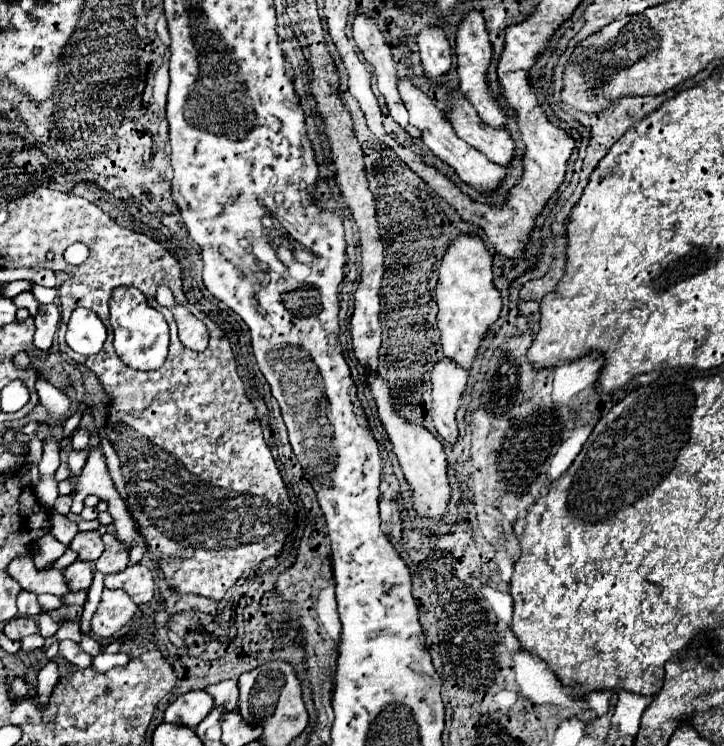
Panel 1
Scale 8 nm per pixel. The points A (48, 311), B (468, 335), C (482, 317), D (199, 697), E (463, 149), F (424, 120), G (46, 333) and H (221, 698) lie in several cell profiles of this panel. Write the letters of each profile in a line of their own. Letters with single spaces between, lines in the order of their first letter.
A G
B C
D
E F
H

